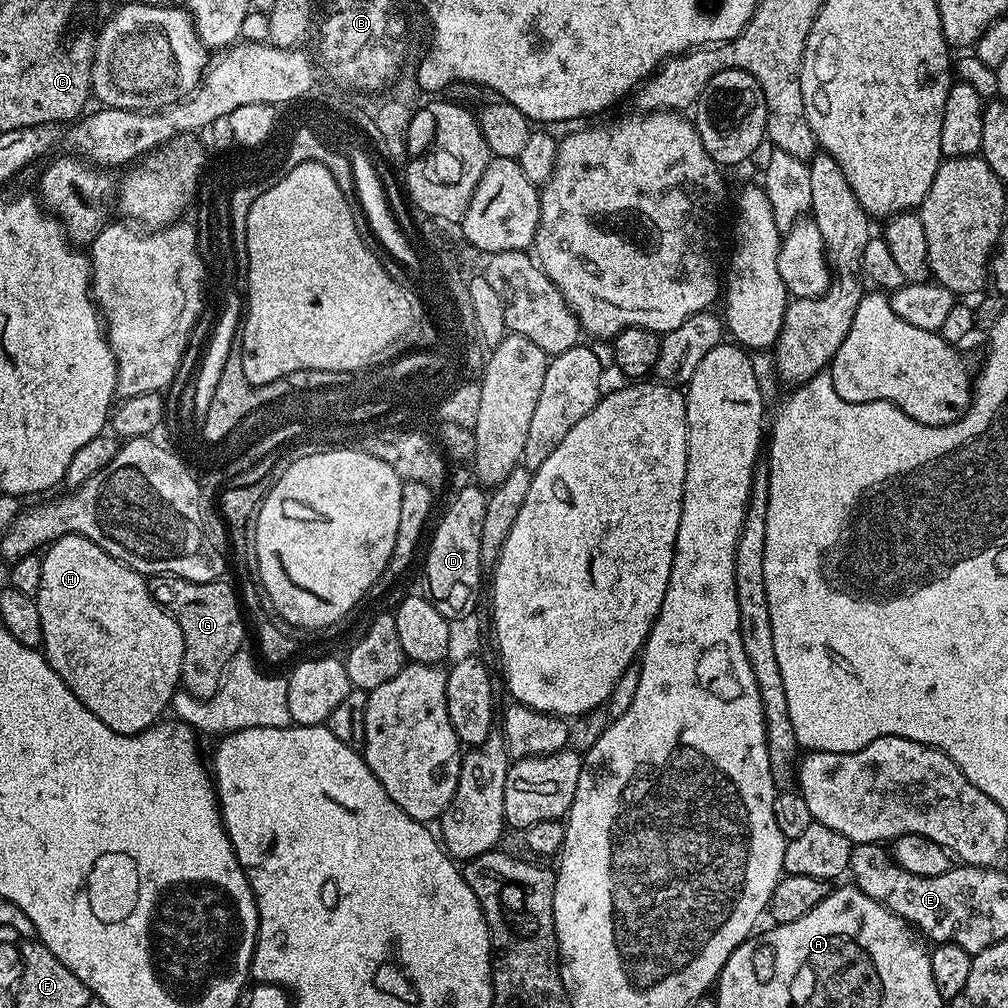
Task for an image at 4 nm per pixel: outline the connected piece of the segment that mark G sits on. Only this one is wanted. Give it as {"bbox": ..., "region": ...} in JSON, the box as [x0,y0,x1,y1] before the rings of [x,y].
{"bbox":[148,576,246,700],"region":[[[154,576],[148,580],[148,589],[152,591],[152,599],[167,607],[182,630],[184,657],[180,682],[183,691],[199,700],[209,700],[213,696],[233,656],[245,647],[244,624],[246,628],[246,620],[240,617],[240,600],[236,597],[235,590],[226,581],[227,579],[221,578],[214,582],[190,582],[177,576]]]}

